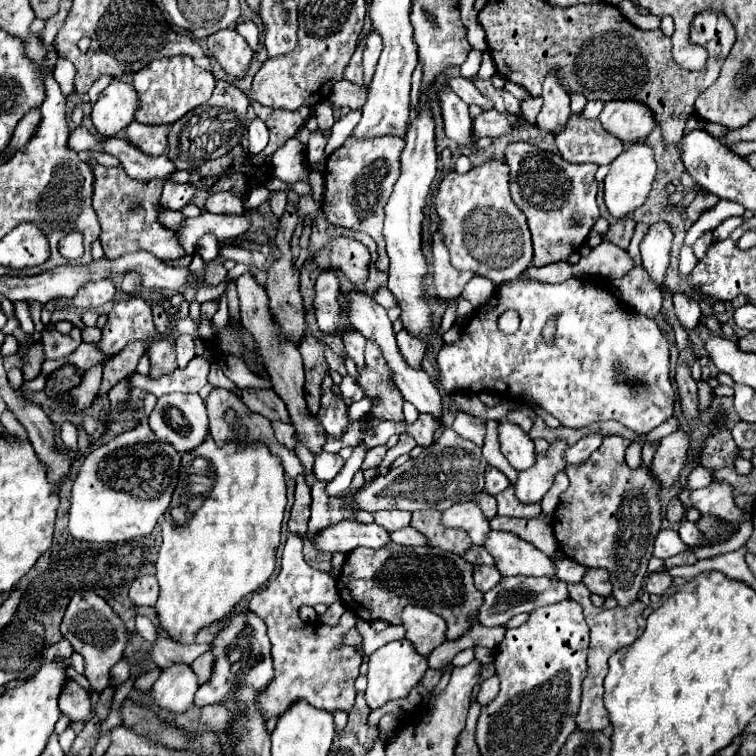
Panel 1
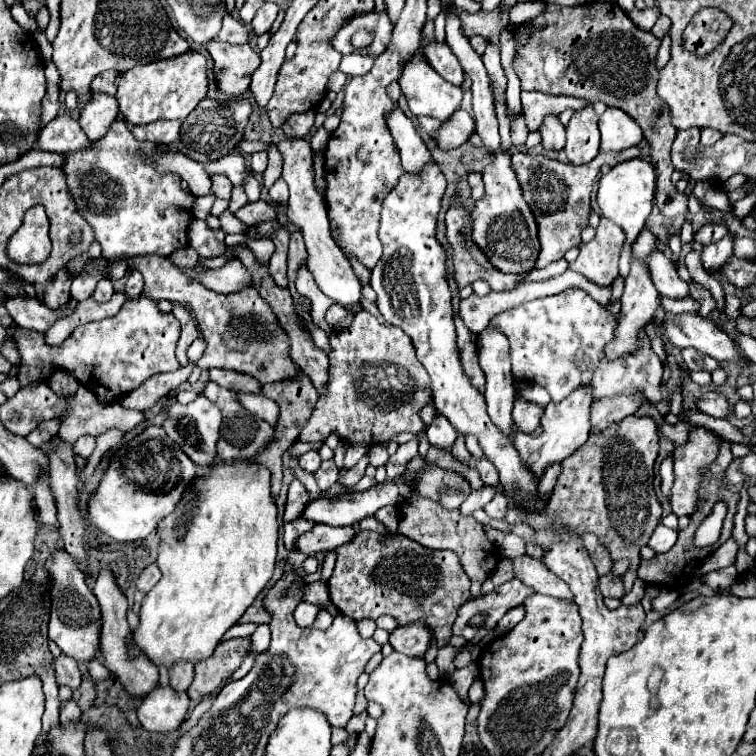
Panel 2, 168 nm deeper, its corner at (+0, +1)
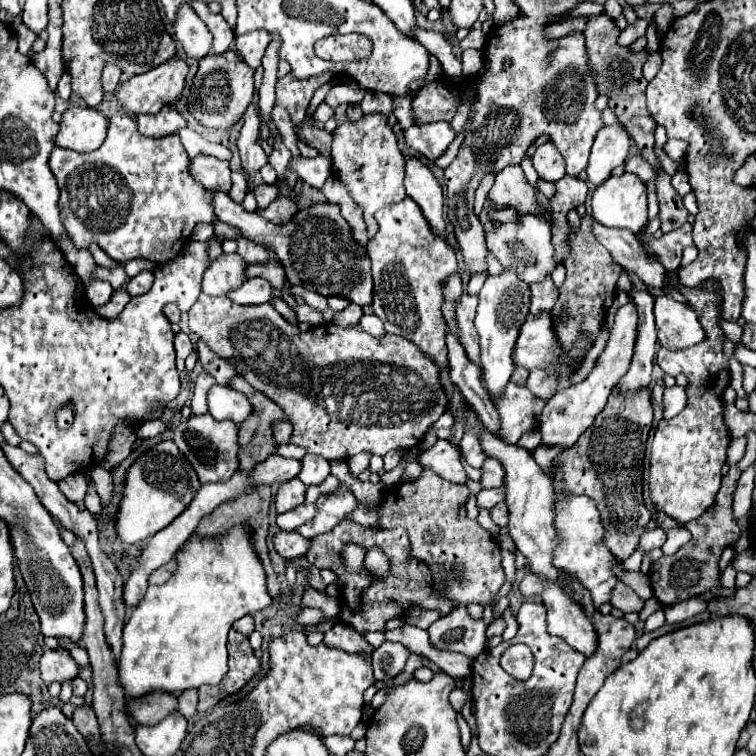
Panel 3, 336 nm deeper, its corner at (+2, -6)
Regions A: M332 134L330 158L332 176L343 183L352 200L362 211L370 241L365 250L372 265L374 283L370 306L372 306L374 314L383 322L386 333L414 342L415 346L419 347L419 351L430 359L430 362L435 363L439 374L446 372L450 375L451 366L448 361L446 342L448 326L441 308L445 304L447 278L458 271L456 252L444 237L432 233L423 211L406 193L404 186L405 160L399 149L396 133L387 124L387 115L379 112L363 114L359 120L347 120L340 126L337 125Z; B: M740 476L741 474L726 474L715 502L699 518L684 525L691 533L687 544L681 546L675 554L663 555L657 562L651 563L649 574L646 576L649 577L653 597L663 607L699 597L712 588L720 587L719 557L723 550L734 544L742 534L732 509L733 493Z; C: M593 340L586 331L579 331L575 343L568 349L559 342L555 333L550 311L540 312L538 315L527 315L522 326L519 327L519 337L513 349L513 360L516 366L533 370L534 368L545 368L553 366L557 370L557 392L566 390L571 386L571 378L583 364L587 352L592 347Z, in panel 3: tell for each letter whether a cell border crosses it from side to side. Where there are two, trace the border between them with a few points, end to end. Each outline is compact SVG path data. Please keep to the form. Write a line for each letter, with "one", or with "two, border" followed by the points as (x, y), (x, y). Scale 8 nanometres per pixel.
A: two, border (407, 194), (400, 201), (384, 205), (374, 215), (378, 224), (378, 230), (370, 241)
B: one
C: one

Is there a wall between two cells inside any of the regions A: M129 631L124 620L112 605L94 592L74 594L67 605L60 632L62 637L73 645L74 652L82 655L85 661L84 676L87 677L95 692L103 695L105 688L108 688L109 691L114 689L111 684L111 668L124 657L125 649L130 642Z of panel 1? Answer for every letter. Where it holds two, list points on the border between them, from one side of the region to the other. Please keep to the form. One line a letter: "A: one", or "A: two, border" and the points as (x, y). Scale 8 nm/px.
A: one

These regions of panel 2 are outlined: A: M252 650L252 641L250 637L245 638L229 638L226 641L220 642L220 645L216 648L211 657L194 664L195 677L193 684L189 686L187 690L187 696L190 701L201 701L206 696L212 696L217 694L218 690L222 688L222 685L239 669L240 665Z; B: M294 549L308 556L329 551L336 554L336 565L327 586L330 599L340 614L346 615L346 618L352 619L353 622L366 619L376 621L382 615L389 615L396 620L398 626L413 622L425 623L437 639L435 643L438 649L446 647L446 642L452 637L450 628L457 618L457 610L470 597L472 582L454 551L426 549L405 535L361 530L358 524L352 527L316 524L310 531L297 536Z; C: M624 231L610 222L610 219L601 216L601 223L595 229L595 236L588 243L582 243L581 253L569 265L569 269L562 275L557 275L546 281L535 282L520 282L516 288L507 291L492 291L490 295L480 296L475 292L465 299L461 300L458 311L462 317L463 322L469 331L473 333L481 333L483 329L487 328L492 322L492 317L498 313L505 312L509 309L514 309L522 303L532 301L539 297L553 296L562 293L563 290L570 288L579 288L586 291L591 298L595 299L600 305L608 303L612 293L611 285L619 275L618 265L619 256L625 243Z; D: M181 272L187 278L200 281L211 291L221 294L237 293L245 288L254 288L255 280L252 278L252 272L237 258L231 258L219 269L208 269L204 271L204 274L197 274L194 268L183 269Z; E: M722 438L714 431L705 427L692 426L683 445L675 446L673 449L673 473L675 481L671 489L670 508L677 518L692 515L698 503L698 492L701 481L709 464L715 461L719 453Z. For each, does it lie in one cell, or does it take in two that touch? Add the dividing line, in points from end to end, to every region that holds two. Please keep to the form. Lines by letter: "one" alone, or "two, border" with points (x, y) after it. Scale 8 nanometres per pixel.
A: one
B: two, border (354, 526), (352, 537), (333, 551)
C: two, border (568, 270), (579, 272), (586, 279), (598, 285), (610, 286)
D: one
E: one

